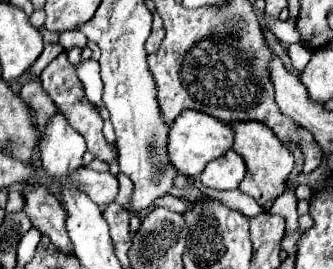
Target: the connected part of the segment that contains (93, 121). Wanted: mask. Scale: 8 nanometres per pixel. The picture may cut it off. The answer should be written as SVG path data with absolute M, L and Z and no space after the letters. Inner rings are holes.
M65 52L61 56L57 56L43 72L41 72L41 84L43 84L43 90L51 96L51 100L57 104L59 112L65 114L65 118L69 120L71 128L77 130L85 142L87 142L87 150L91 150L99 160L105 160L105 162L111 162L115 158L115 148L113 144L107 144L103 134L101 134L101 128L103 128L103 118L99 116L99 112L91 106L91 102L85 98L85 90L83 90L83 84L79 82L77 74L75 74L75 68L71 66L71 62L67 60Z

